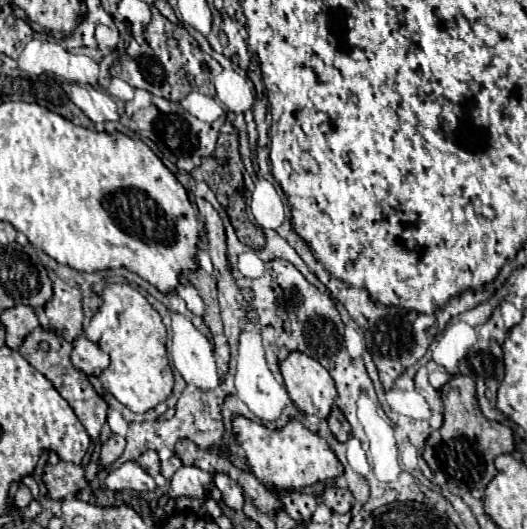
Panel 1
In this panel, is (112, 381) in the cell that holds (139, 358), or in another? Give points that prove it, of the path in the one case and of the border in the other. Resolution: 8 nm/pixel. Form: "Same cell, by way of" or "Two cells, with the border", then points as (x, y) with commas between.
Same cell, by way of (126, 381)

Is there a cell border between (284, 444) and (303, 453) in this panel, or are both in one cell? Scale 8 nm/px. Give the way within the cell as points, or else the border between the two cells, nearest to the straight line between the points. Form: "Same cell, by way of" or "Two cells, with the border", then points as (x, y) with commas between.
Same cell, by way of (294, 452)

